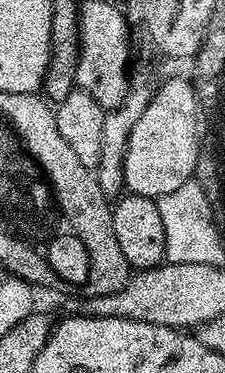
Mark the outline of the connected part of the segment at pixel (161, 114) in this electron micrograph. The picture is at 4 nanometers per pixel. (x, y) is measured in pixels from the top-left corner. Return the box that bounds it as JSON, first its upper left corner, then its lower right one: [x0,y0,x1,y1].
[123,78,202,199]

